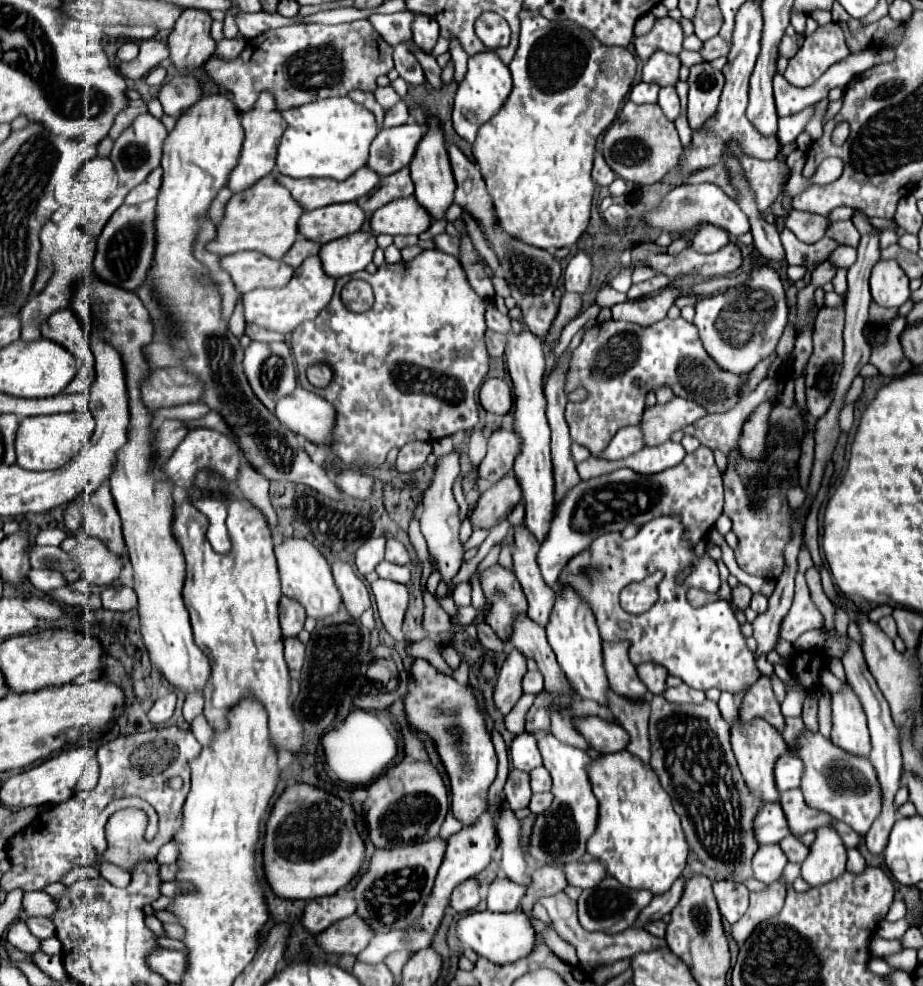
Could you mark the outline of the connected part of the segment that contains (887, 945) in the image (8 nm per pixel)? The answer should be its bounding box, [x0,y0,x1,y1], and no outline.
[871,933,903,957]

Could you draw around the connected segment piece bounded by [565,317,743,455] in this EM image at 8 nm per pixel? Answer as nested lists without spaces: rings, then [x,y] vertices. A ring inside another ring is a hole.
[[[665,317],[649,327],[609,319],[589,327],[581,345],[573,351],[565,375],[565,393],[583,385],[589,397],[581,403],[567,403],[565,419],[571,429],[571,439],[597,455],[621,427],[641,423],[647,393],[657,393],[657,389],[667,385],[677,397],[701,403],[707,413],[721,413],[739,401],[735,397],[739,381],[743,377],[731,377],[731,373],[715,369],[715,363],[707,357],[699,341],[695,325],[683,317]]]

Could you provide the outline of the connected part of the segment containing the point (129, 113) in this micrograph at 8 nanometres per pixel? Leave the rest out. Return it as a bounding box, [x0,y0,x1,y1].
[109,105,148,139]

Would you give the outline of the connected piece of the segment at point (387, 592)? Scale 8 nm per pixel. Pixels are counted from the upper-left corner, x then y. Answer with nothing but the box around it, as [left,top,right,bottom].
[371,579,409,641]

